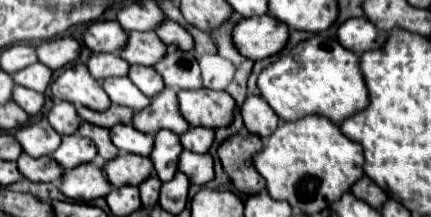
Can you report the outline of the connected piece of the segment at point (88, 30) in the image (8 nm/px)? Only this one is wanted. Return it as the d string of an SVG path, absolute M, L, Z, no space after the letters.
M97 20L83 30L83 44L93 52L117 52L121 50L121 42L125 42L125 30L117 22Z

